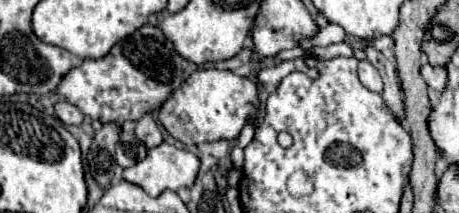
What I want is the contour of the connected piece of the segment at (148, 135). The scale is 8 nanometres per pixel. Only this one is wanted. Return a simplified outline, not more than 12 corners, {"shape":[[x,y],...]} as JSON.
{"shape":[[149,114],[137,120],[135,136],[147,148],[163,142],[161,130]]}

